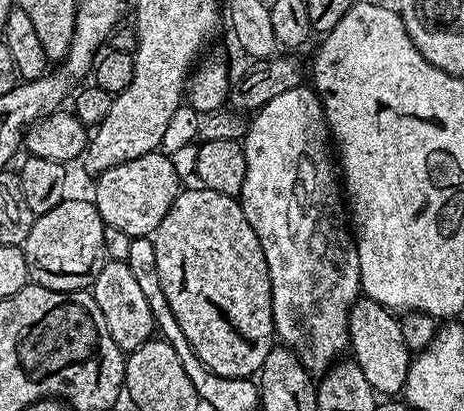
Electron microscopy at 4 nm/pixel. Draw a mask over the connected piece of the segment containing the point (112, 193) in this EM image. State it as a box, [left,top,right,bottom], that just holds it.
[91,152,179,239]

